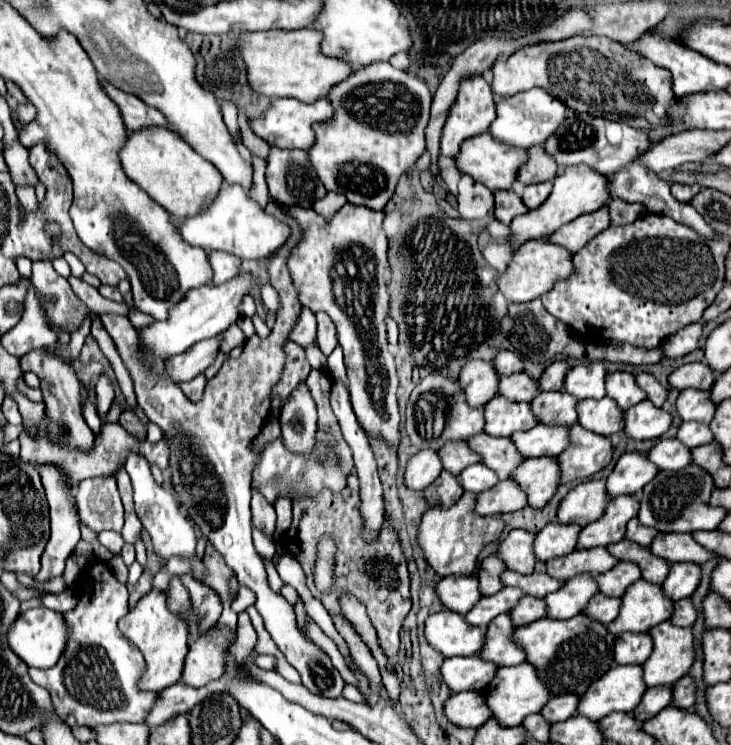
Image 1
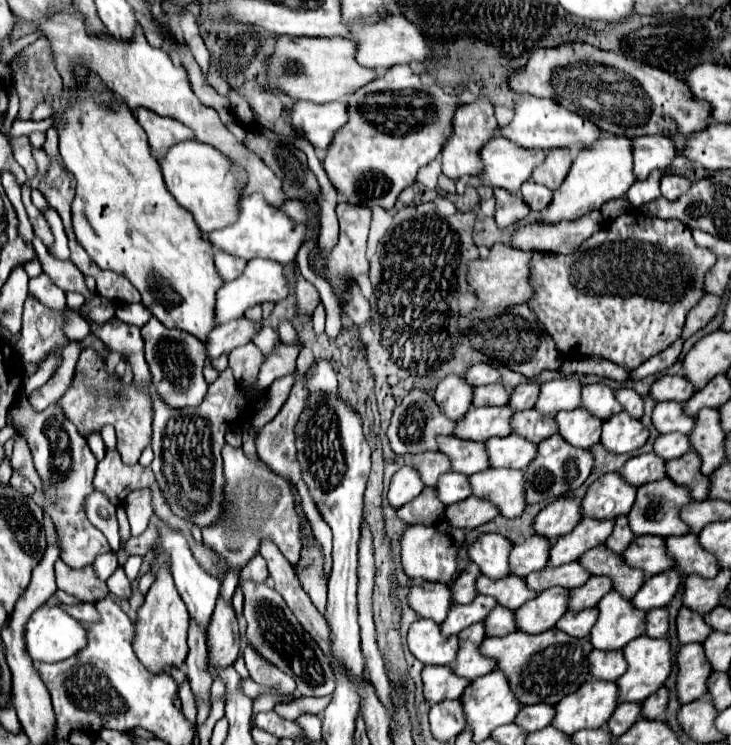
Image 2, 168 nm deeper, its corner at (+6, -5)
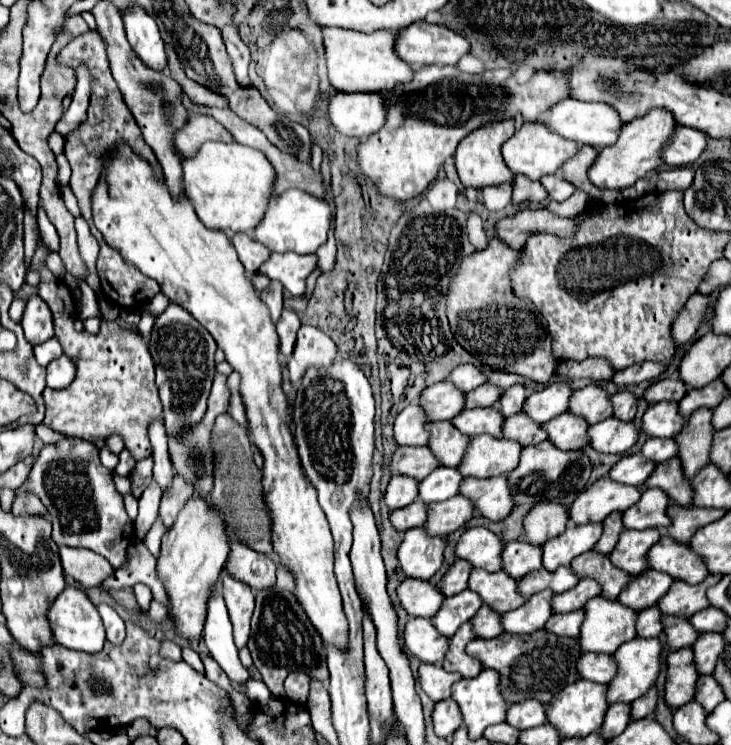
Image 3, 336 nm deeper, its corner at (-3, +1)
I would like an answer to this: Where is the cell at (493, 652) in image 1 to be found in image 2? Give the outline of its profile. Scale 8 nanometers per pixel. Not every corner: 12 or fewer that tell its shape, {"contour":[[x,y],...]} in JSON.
{"contour":[[482,622],[458,634],[452,672],[476,680],[496,668],[478,652]]}

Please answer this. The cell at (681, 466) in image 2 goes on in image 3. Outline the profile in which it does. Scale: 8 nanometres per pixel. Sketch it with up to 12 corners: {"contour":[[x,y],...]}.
{"contour":[[677,456],[657,464],[645,488],[661,488],[683,506],[693,488]]}

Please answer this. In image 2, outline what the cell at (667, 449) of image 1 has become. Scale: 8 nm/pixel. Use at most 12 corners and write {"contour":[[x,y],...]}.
{"contour":[[652,452],[634,456],[620,476],[636,488],[664,478],[664,460]]}

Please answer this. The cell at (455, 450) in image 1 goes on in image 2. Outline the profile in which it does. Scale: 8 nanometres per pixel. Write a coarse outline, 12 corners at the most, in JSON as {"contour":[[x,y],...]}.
{"contour":[[440,452],[410,454],[410,464],[426,486],[436,486],[450,470]]}

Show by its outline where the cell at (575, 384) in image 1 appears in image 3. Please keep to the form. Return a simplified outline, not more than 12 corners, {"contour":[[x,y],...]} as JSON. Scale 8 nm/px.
{"contour":[[567,382],[533,392],[523,406],[539,424],[569,410]]}

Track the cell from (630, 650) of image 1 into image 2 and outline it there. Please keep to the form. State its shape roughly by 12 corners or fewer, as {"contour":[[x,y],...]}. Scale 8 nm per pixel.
{"contour":[[592,650],[588,670],[596,680],[616,682],[626,662],[620,650]]}

